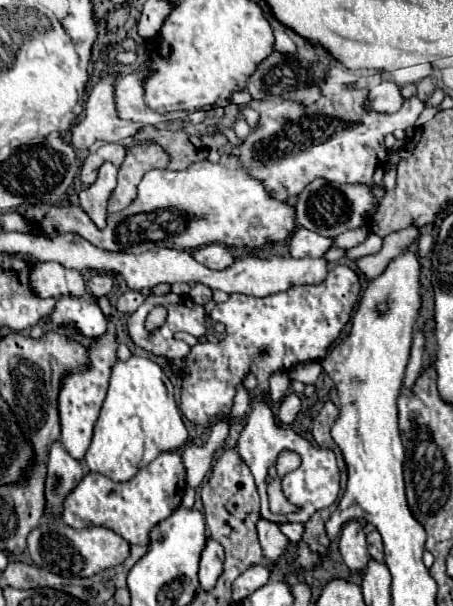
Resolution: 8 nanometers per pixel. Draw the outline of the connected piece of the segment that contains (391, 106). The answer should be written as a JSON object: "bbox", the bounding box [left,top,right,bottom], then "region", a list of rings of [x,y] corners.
{"bbox":[369,80,403,114],"region":[[[383,80],[379,86],[373,86],[369,90],[369,106],[373,110],[391,114],[391,112],[399,110],[401,104],[403,104],[403,96],[401,96],[399,86],[395,82]]]}

